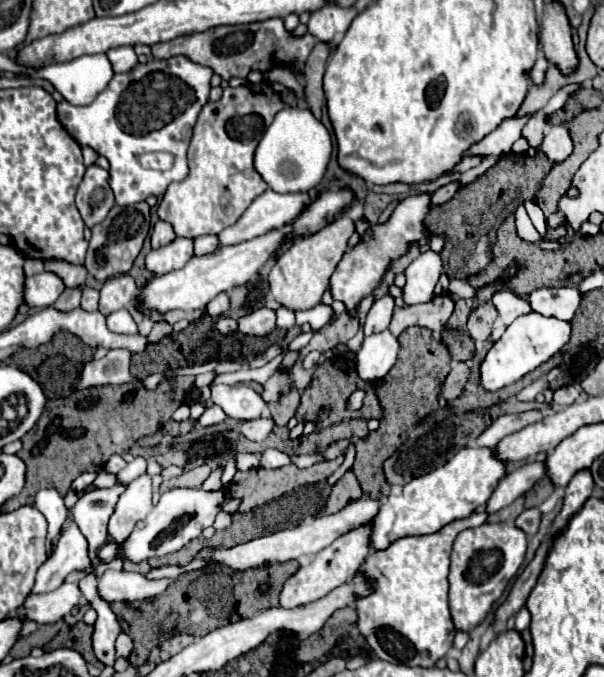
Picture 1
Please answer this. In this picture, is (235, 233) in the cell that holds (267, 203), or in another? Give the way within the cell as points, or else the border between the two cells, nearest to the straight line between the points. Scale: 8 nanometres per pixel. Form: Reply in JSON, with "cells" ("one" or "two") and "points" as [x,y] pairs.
{"cells":"one","points":[[253,215]]}

